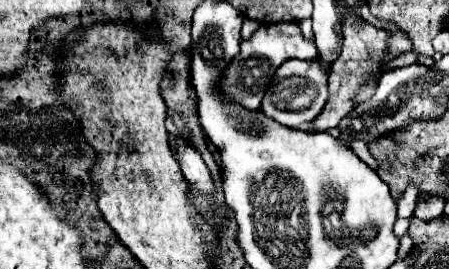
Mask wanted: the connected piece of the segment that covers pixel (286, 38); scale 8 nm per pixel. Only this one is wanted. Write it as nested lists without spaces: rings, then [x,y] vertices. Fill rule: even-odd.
[[[273,23],[273,25],[261,25],[251,39],[241,41],[241,51],[235,59],[231,59],[225,75],[217,81],[217,89],[223,95],[225,101],[233,101],[249,111],[257,111],[261,107],[263,93],[275,73],[275,69],[285,59],[315,60],[317,47],[303,39],[297,23]]]

